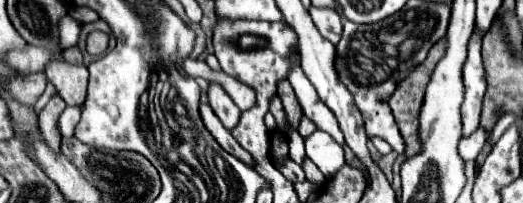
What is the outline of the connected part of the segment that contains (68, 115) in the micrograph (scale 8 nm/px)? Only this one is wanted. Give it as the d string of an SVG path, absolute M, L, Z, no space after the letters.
M67 107L57 123L57 131L61 137L73 137L75 125L79 123L79 115L81 115L81 107Z

